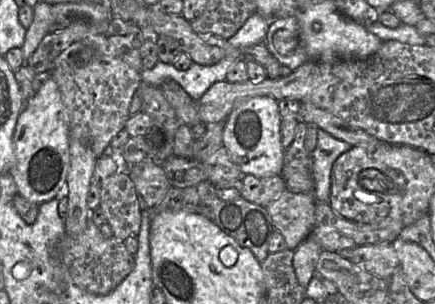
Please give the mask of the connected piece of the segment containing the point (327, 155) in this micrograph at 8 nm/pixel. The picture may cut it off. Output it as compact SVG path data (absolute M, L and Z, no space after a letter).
M318 130L317 145L312 152L314 197L316 201L329 203L332 166L340 155L352 147L352 145L334 138L328 132Z

